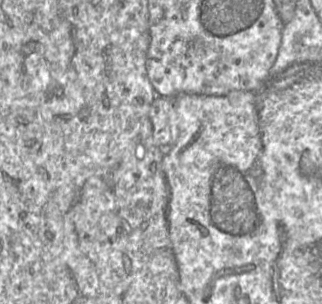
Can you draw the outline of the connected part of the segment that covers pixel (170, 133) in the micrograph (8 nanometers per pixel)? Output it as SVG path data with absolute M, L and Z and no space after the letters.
M157 96L151 105L149 117L153 126L154 144L167 150L174 144L178 131L174 98Z

